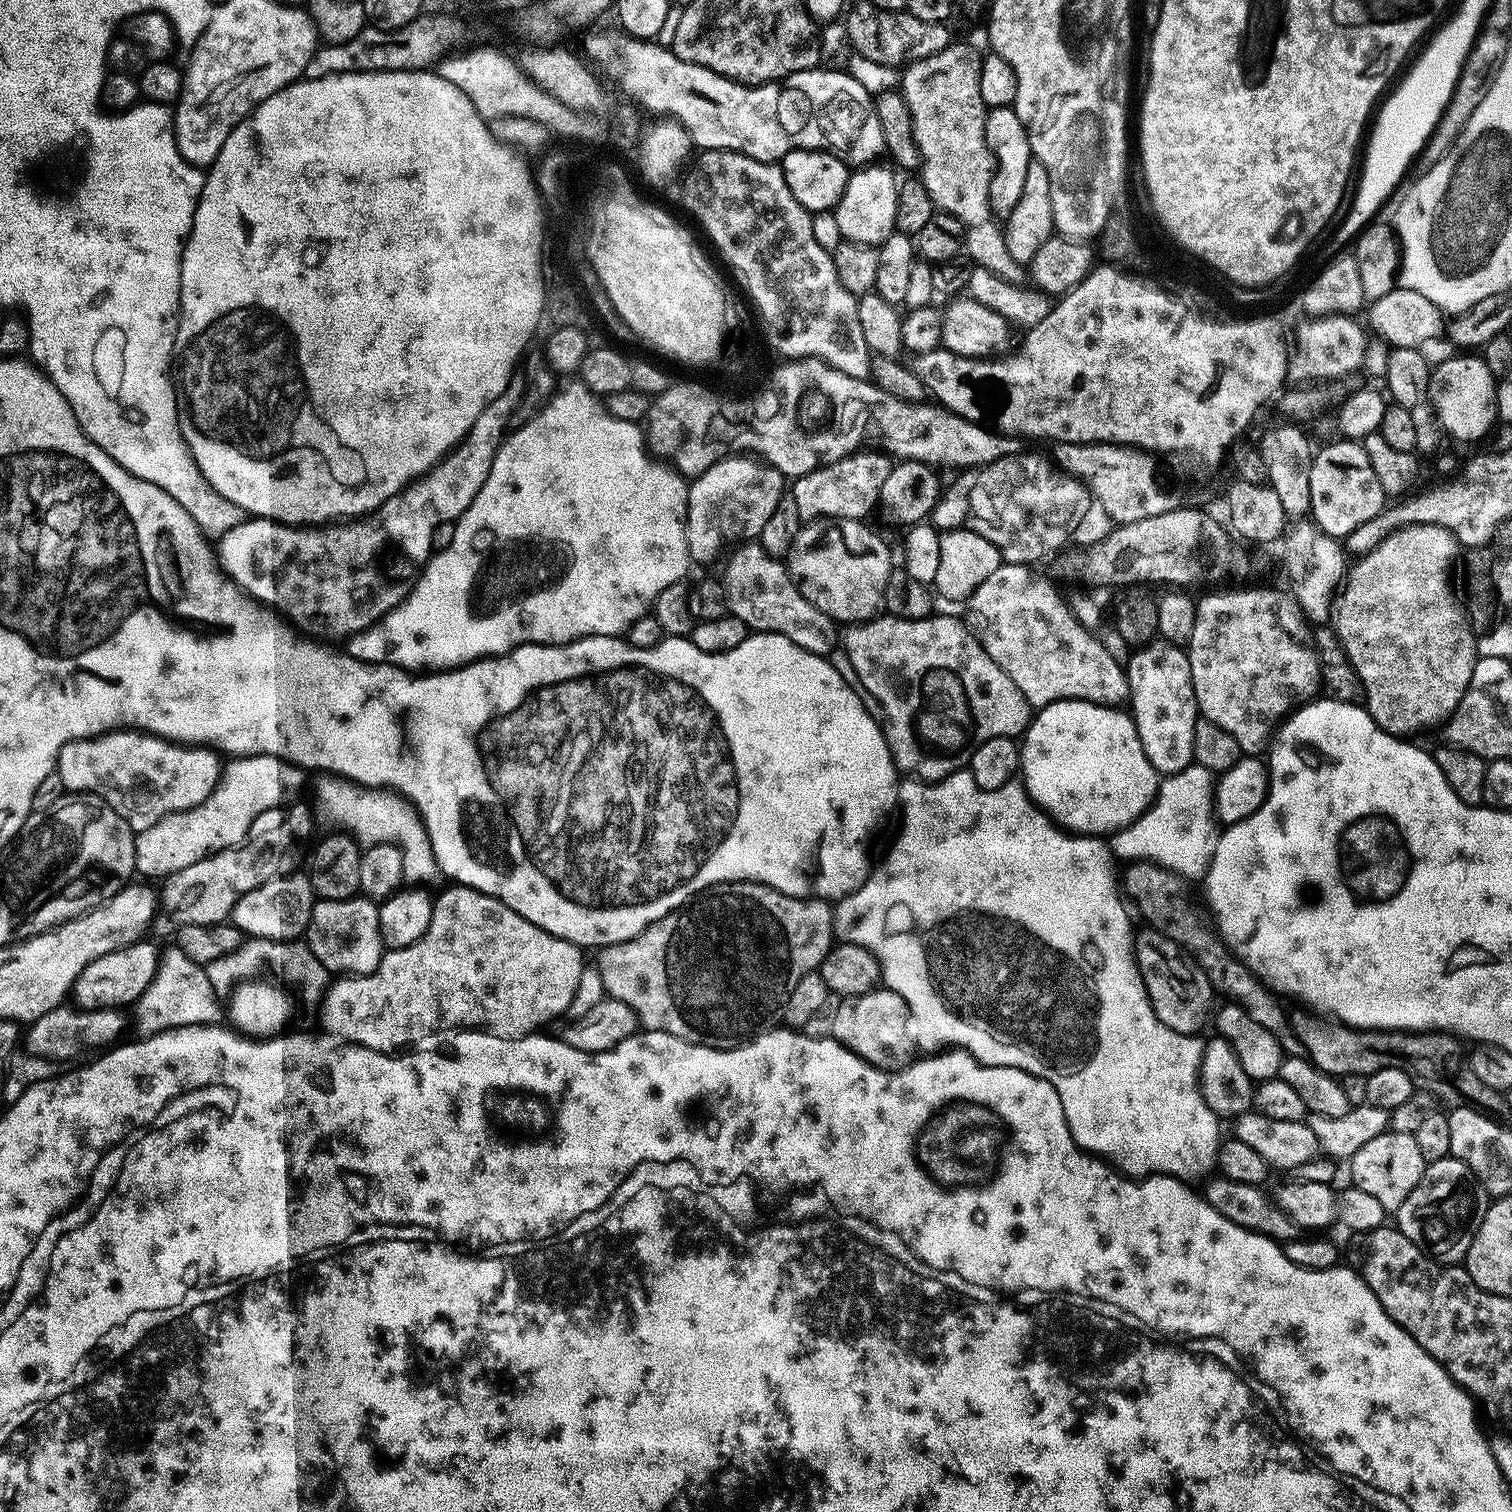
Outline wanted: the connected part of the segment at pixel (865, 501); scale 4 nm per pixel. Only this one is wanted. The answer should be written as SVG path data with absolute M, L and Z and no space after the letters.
M857 450L833 464L823 464L810 474L795 477L790 495L798 504L798 514L804 522L819 521L819 516L834 520L864 520L877 511L882 499L882 486L894 463L893 457L883 450Z

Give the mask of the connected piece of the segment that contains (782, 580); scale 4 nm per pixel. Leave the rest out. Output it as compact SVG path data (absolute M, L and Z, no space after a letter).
M748 542L737 547L724 568L722 583L728 599L728 611L742 618L752 632L773 632L790 638L802 650L827 657L838 644L838 624L798 590L787 567L759 543Z

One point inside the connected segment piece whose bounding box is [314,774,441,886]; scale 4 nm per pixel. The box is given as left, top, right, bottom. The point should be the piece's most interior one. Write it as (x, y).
(371, 815)

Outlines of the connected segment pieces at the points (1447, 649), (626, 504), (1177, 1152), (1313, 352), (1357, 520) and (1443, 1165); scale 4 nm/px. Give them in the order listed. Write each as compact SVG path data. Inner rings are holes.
M1419 524L1402 528L1399 532L1393 532L1376 551L1366 556L1361 556L1349 567L1342 580L1342 587L1334 600L1334 619L1330 627L1340 639L1340 645L1344 648L1348 661L1354 666L1354 670L1360 679L1362 689L1362 700L1368 709L1370 718L1382 729L1392 736L1408 738L1411 732L1420 732L1423 728L1432 728L1435 724L1443 725L1452 711L1462 702L1466 690L1470 686L1470 678L1474 674L1474 666L1478 659L1476 652L1477 633L1473 632L1470 617L1466 611L1466 604L1463 599L1456 597L1452 589L1452 567L1457 567L1458 557L1461 555L1462 545L1456 539L1456 535L1442 526L1433 524Z
M527 420L525 424L519 425L511 435L500 445L498 454L494 458L494 466L490 466L490 474L486 482L482 482L482 490L478 490L478 498L470 502L470 506L460 519L455 521L456 529L454 530L454 539L450 546L440 551L433 551L423 565L422 571L417 575L413 585L408 590L407 596L398 607L392 608L380 620L364 629L362 632L355 632L353 636L347 637L346 651L354 658L365 660L366 662L392 664L396 668L405 669L413 674L427 674L429 672L443 672L450 668L460 668L464 664L469 664L475 660L483 660L486 656L501 656L512 651L513 648L523 644L569 644L572 640L577 640L583 636L618 636L623 637L631 628L632 623L638 618L649 615L658 594L666 590L666 586L681 583L685 579L684 575L688 572L690 561L688 558L688 543L686 542L686 514L688 513L688 486L689 481L681 476L675 468L664 462L657 462L651 451L646 447L646 432L640 424L626 422L621 424L535 424L532 420Z
M968 770L952 772L946 778L931 782L901 779L898 808L901 811L900 833L889 846L888 857L869 871L866 882L858 886L858 890L843 896L835 905L834 932L843 943L862 946L878 958L883 983L902 994L906 1002L913 1045L919 1051L921 1048L924 1054L935 1054L944 1049L963 1050L979 1064L1026 1070L1048 1080L1050 1086L1058 1090L1058 1098L1062 1098L1066 1122L1072 1126L1072 1137L1080 1148L1103 1158L1129 1178L1175 1176L1177 1180L1196 1182L1192 1180L1207 1177L1218 1164L1222 1120L1206 1104L1204 1093L1200 1091L1200 1063L1206 1044L1203 1039L1200 1041L1199 1035L1187 1036L1170 1030L1170 1026L1161 1024L1154 1014L1140 977L1140 967L1136 964L1132 920L1124 909L1118 868L1116 872L1118 864L1109 841L1099 836L1073 834L1059 827L1043 808L1032 801L1023 783L998 786L998 790L982 790Z
M1355 315L1308 316L1296 328L1294 353L1288 363L1288 380L1293 385L1304 386L1309 382L1328 382L1339 376L1348 376L1365 367L1366 348L1370 339L1365 325L1356 321Z
M1339 438L1333 444L1317 451L1312 458L1310 474L1311 519L1327 536L1347 538L1370 518L1374 518L1386 507L1386 497L1374 466L1366 454L1363 443L1352 438Z
M1449 1154L1446 1158L1425 1167L1418 1186L1414 1186L1414 1190L1410 1190L1410 1198L1406 1198L1406 1202L1402 1202L1402 1206L1396 1209L1394 1224L1402 1234L1406 1234L1406 1238L1410 1238L1410 1242L1417 1244L1433 1260L1456 1266L1468 1255L1470 1242L1474 1242L1474 1234L1478 1234L1478 1226L1482 1226L1482 1218L1486 1218L1489 1203L1490 1197L1484 1191L1484 1185L1470 1170L1470 1166L1466 1166L1466 1162L1455 1160Z

